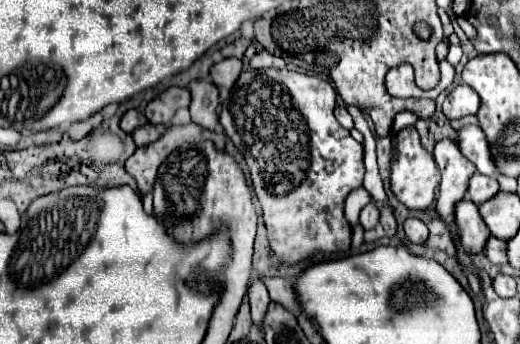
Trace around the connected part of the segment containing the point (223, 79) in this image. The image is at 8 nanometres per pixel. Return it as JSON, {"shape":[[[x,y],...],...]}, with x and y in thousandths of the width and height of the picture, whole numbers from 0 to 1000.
{"shape":[[[433,169],[406,198],[406,227],[413,250],[433,250],[440,262],[448,256],[460,215],[463,215],[463,174],[456,169]]]}

